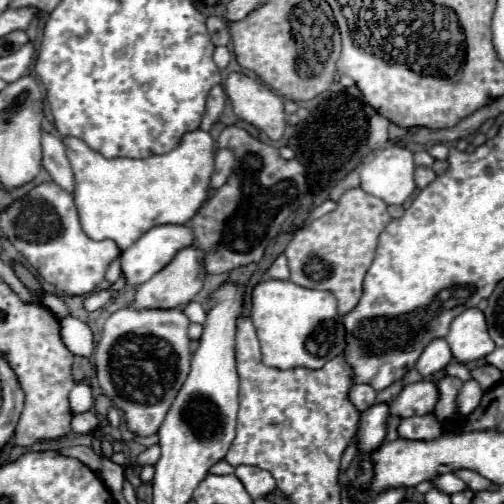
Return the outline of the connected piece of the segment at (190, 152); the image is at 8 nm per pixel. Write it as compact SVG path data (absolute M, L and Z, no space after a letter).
M204 130L188 132L172 152L152 158L104 158L80 138L64 136L62 142L74 172L72 198L80 226L92 240L110 238L120 250L126 250L154 226L190 222L208 198L214 140Z

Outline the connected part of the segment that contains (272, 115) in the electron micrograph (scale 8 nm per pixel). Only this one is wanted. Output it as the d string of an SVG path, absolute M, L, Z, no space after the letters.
M230 72L224 82L224 90L230 98L234 114L240 120L254 124L272 140L278 140L284 134L284 102L262 82L256 82L254 78L240 72Z

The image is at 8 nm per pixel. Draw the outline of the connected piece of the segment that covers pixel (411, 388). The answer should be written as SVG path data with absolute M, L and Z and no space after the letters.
M422 380L416 384L408 384L398 398L390 404L390 412L400 416L400 418L408 418L408 416L422 416L434 410L438 402L438 386L436 382L430 380Z

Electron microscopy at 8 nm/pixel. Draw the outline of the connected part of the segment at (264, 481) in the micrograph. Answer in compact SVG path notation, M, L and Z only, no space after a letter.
M236 466L238 480L244 484L246 492L256 500L262 496L268 496L276 490L276 482L272 478L272 474L268 474L266 470L260 470L258 466Z

